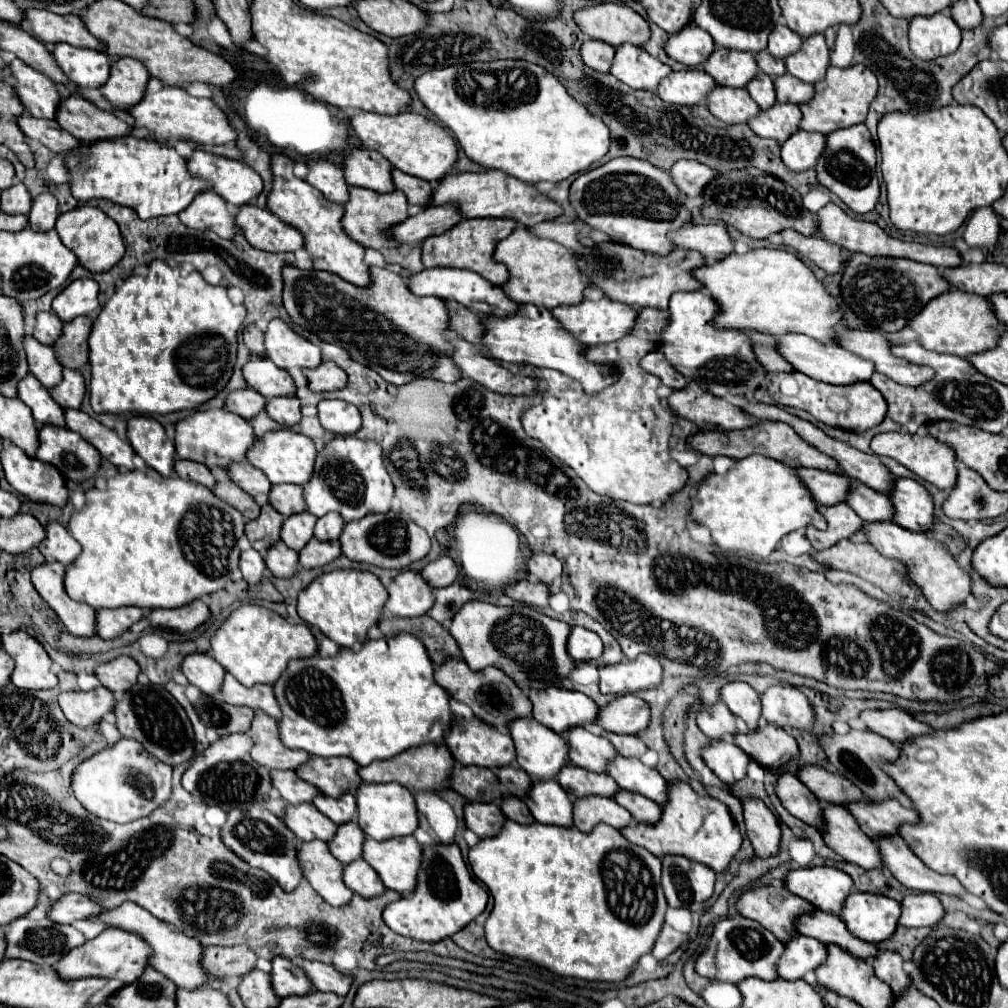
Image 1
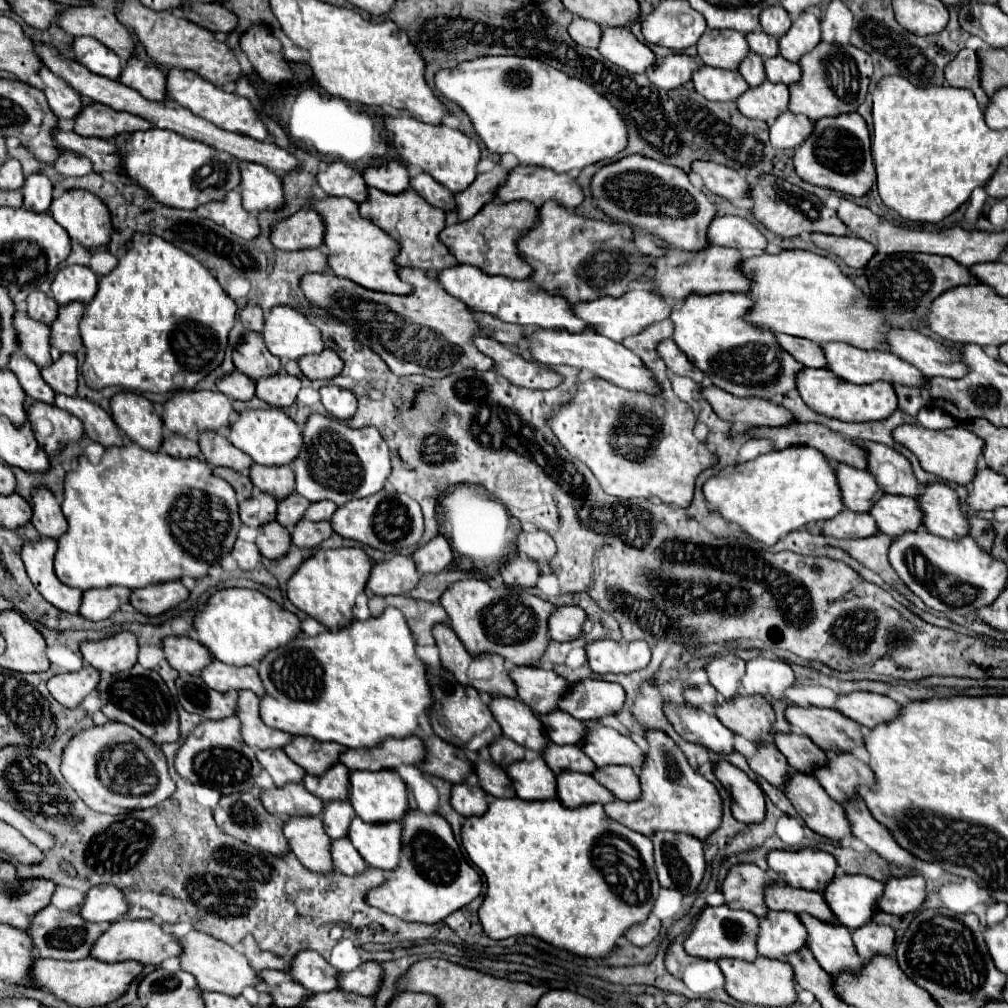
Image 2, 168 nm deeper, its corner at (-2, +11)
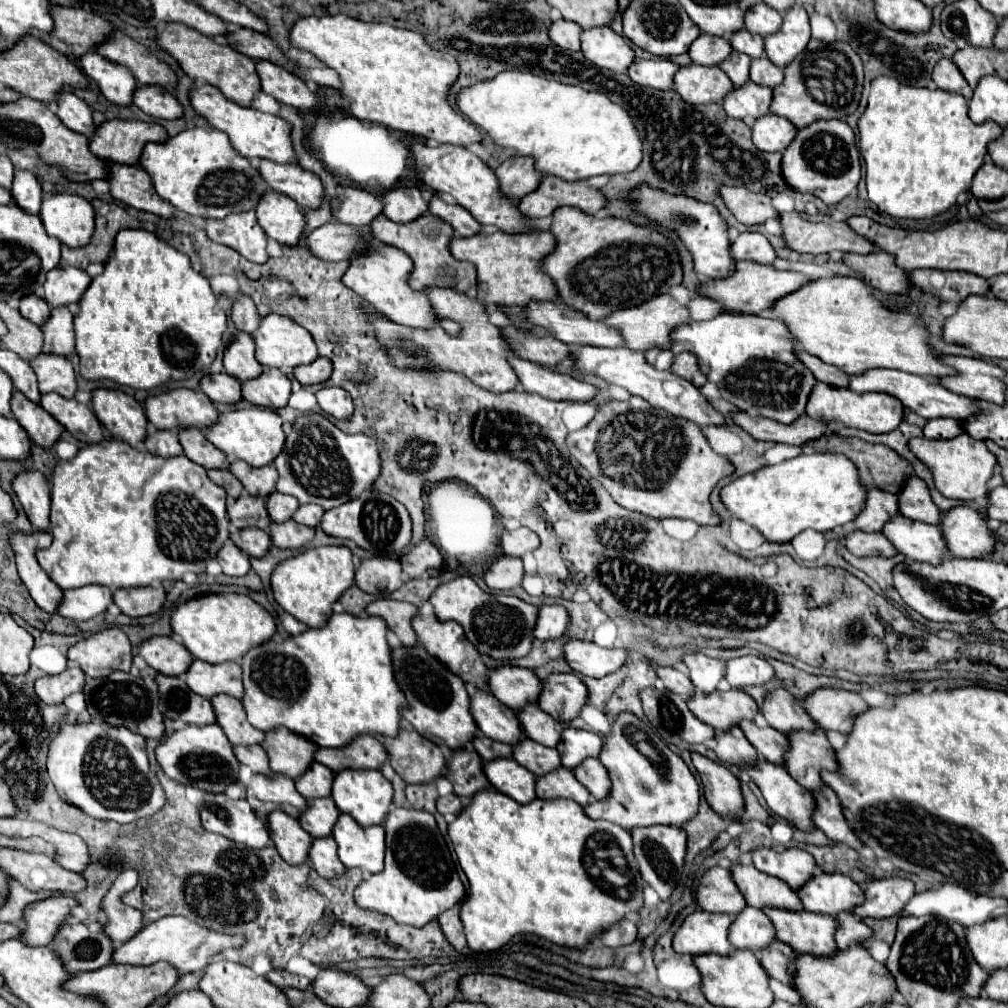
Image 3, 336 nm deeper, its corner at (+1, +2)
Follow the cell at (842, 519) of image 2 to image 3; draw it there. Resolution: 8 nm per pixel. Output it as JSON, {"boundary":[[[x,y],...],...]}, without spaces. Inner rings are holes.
{"boundary":[[[852,531],[846,535],[846,549],[856,557],[894,557],[896,547],[882,533]]]}

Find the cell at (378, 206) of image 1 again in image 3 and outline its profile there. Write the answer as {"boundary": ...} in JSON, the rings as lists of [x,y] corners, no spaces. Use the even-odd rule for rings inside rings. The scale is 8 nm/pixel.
{"boundary":[[[426,213],[422,219],[416,219],[414,223],[394,223],[386,219],[386,215],[380,215],[378,219],[374,219],[374,223],[370,223],[370,231],[378,241],[386,245],[390,243],[392,247],[402,249],[412,257],[414,271],[410,275],[410,287],[414,287],[416,291],[426,291],[428,287],[450,287],[456,289],[458,293],[464,293],[466,297],[472,299],[476,297],[476,289],[478,289],[476,267],[468,261],[456,261],[450,255],[448,245],[454,237],[454,231],[446,221]]]}

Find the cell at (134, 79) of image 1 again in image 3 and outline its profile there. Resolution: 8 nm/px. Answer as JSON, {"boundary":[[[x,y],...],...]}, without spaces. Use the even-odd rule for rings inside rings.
{"boundary":[[[140,87],[134,93],[134,105],[154,119],[180,119],[184,115],[178,99],[164,87]]]}

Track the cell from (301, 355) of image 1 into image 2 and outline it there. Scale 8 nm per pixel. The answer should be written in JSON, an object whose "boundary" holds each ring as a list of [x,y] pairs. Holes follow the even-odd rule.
{"boundary":[[[275,306],[265,318],[261,334],[267,348],[285,360],[299,360],[325,348],[319,328],[291,306]]]}

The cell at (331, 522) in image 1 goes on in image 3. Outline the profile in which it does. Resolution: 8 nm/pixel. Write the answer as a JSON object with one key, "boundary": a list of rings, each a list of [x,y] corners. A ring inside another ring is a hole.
{"boundary":[[[308,503],[308,505],[300,505],[300,507],[294,511],[292,519],[294,519],[296,523],[300,523],[300,525],[306,525],[306,527],[318,527],[322,515],[324,515],[324,509],[322,509],[322,507],[318,507],[318,505],[314,505],[314,503]]]}

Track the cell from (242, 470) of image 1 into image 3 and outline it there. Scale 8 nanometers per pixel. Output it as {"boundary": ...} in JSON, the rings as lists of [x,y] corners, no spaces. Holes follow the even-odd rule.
{"boundary":[[[184,427],[178,429],[178,441],[184,449],[184,455],[188,459],[192,459],[194,463],[202,465],[204,469],[218,469],[224,467],[226,455],[222,455],[222,451],[218,451],[200,429],[194,427]]]}

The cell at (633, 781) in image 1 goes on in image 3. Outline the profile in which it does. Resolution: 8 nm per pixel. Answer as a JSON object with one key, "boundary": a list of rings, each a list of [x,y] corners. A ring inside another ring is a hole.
{"boundary":[[[566,727],[560,731],[560,741],[556,745],[560,761],[564,767],[572,769],[586,757],[596,757],[602,751],[602,737],[590,731]]]}

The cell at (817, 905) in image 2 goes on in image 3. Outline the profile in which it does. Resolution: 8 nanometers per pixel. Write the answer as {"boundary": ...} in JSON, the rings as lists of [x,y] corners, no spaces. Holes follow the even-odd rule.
{"boundary":[[[732,865],[730,873],[732,873],[736,887],[744,895],[746,903],[752,907],[758,907],[758,909],[762,909],[766,905],[790,907],[790,909],[802,907],[802,901],[798,899],[796,891],[792,891],[780,879],[760,873],[752,865]]]}

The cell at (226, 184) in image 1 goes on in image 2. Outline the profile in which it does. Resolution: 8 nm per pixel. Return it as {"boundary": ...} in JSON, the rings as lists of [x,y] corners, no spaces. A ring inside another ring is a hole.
{"boundary":[[[241,162],[239,170],[239,190],[245,210],[275,210],[283,204],[281,178],[273,170],[253,162]]]}

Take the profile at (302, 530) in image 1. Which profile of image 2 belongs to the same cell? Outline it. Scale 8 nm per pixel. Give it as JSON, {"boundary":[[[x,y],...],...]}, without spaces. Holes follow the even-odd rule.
{"boundary":[[[291,494],[289,498],[285,498],[285,502],[279,502],[277,522],[281,526],[293,528],[303,518],[303,514],[309,506],[311,506],[311,502],[307,498],[301,498],[299,494]]]}

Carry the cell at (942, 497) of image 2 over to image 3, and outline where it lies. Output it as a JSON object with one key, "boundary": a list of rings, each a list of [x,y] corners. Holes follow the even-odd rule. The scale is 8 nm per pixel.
{"boundary":[[[960,505],[942,515],[942,533],[958,559],[986,559],[992,555],[996,537],[982,513]]]}

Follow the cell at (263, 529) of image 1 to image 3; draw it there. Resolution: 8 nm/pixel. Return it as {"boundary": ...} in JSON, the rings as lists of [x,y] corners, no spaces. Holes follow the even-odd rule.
{"boundary":[[[240,495],[234,503],[228,505],[228,519],[234,527],[258,527],[268,531],[270,517],[266,511],[266,503],[262,497],[252,495]]]}

